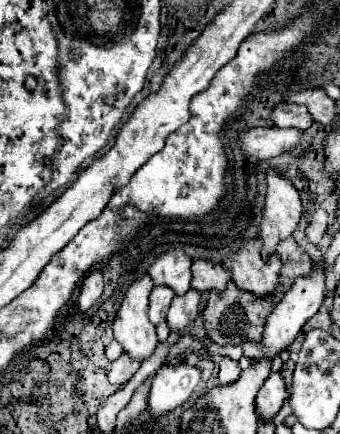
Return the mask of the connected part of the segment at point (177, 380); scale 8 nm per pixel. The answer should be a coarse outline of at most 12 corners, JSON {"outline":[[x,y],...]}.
{"outline":[[189,364],[163,366],[151,384],[151,418],[183,406],[199,384]]}

